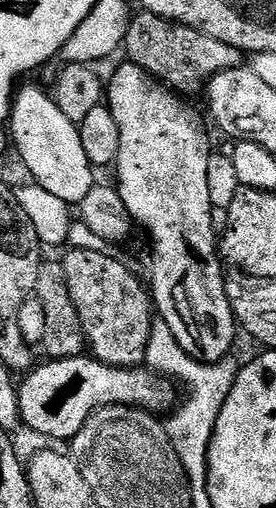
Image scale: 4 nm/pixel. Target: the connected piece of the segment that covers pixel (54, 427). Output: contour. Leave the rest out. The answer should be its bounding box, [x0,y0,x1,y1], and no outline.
[17,356,179,440]

